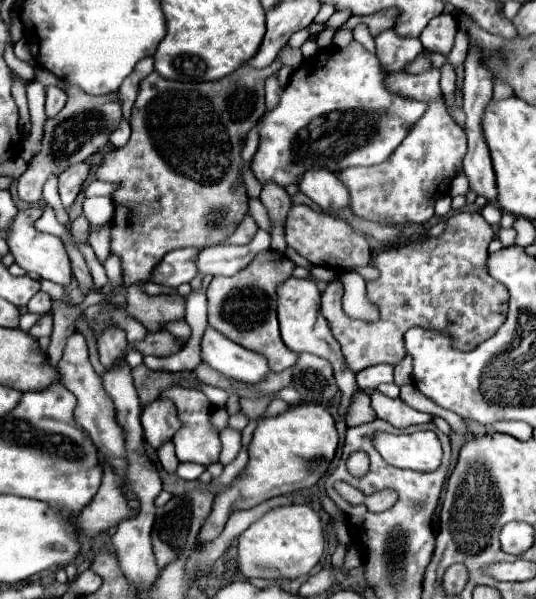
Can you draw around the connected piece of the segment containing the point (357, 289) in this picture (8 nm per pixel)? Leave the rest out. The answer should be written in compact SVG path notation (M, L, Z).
M350 270L344 272L340 280L344 282L344 300L342 300L344 312L348 316L357 316L360 320L377 321L379 313L376 306L367 298L364 278Z

